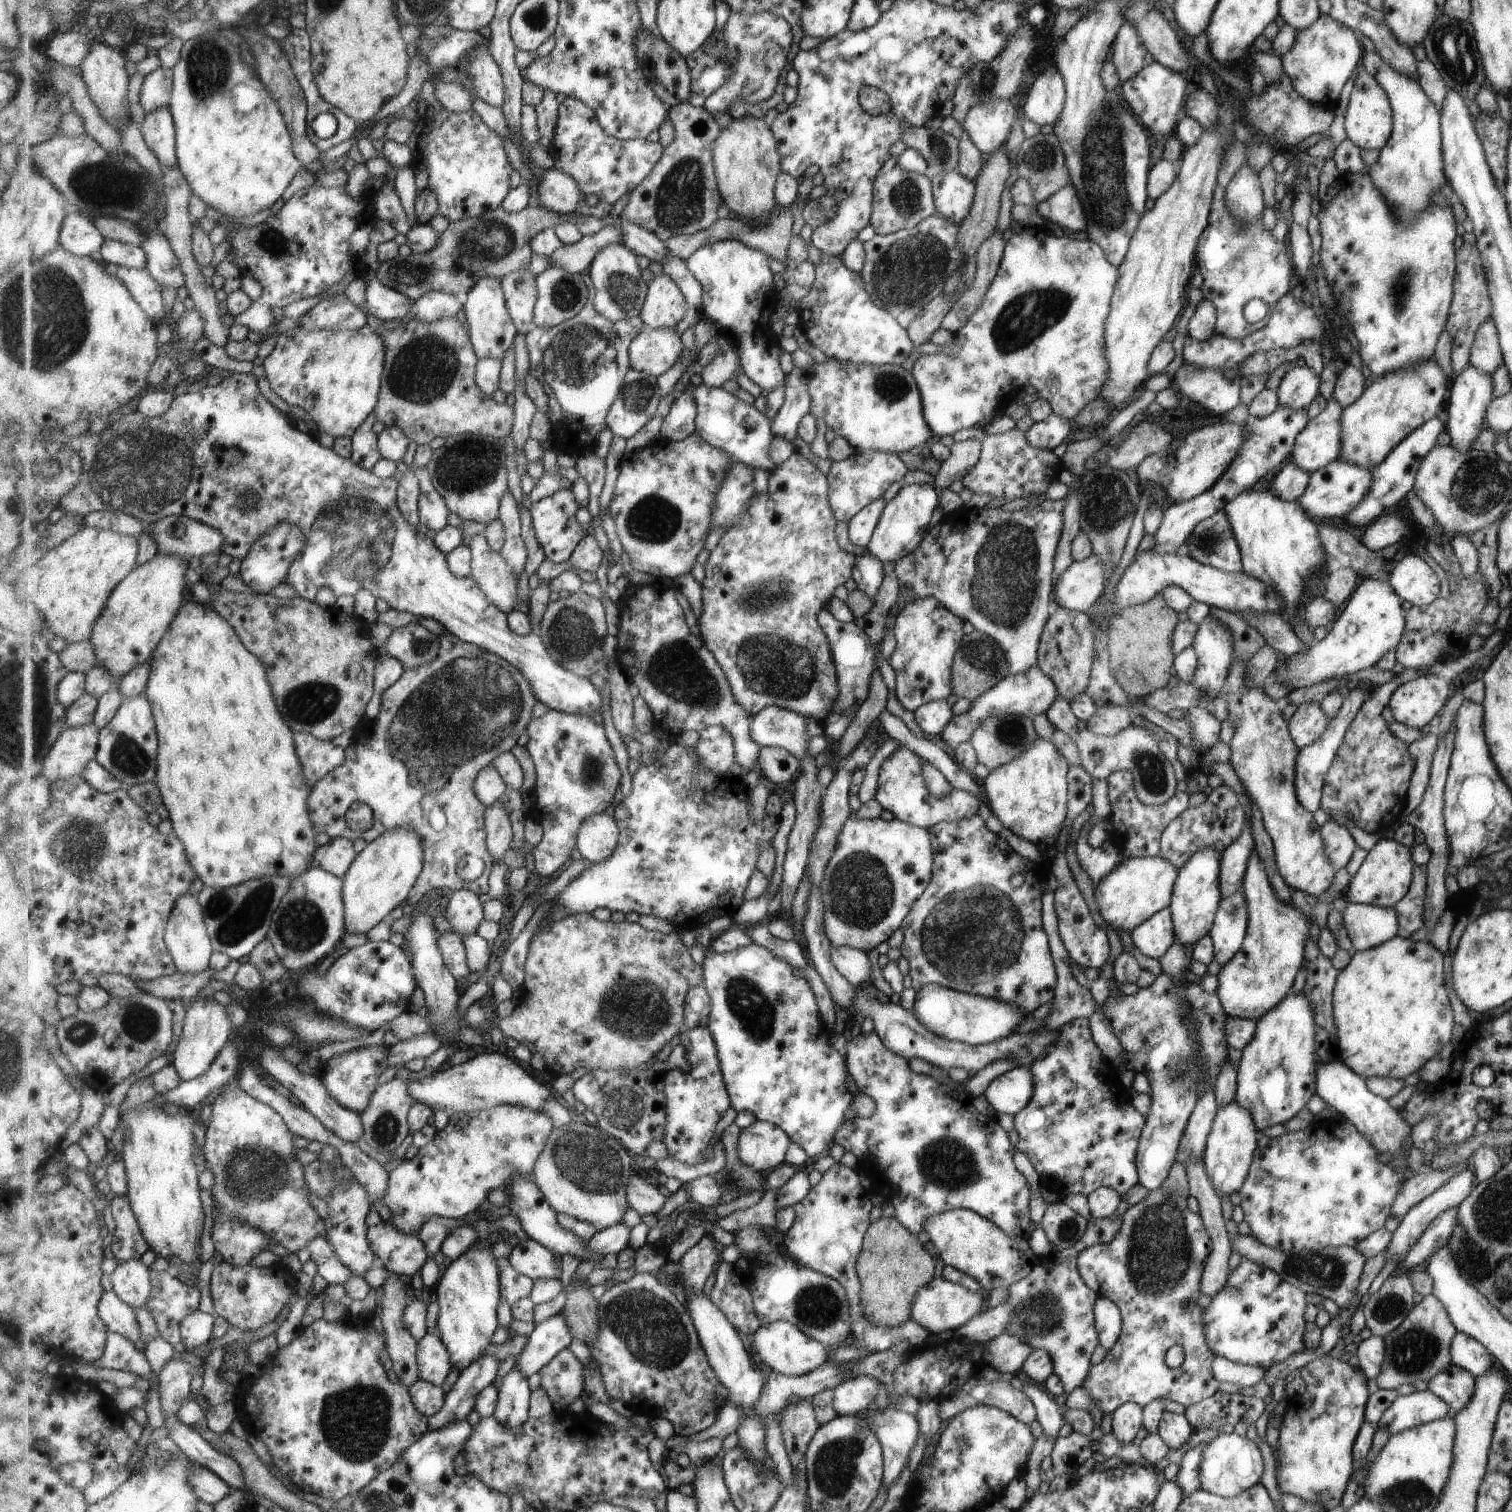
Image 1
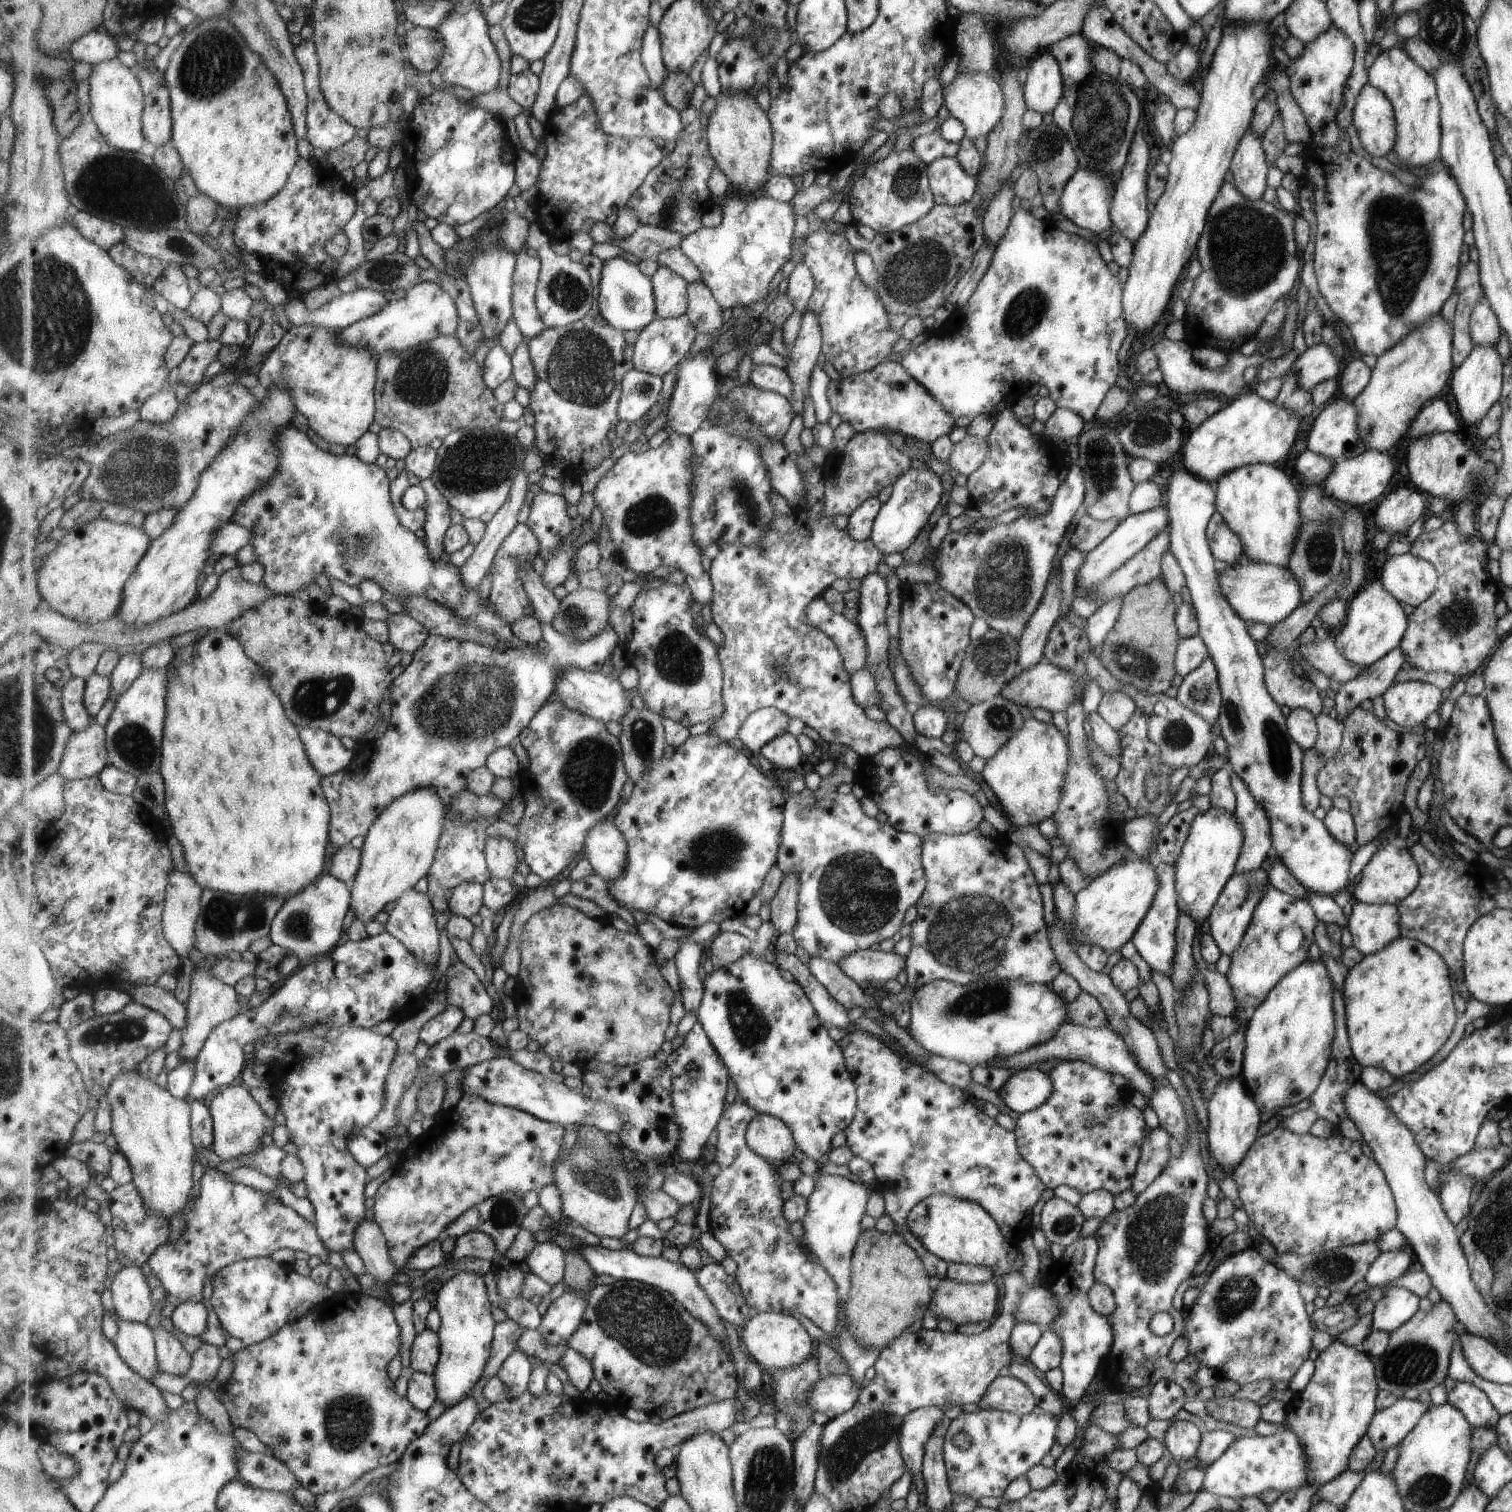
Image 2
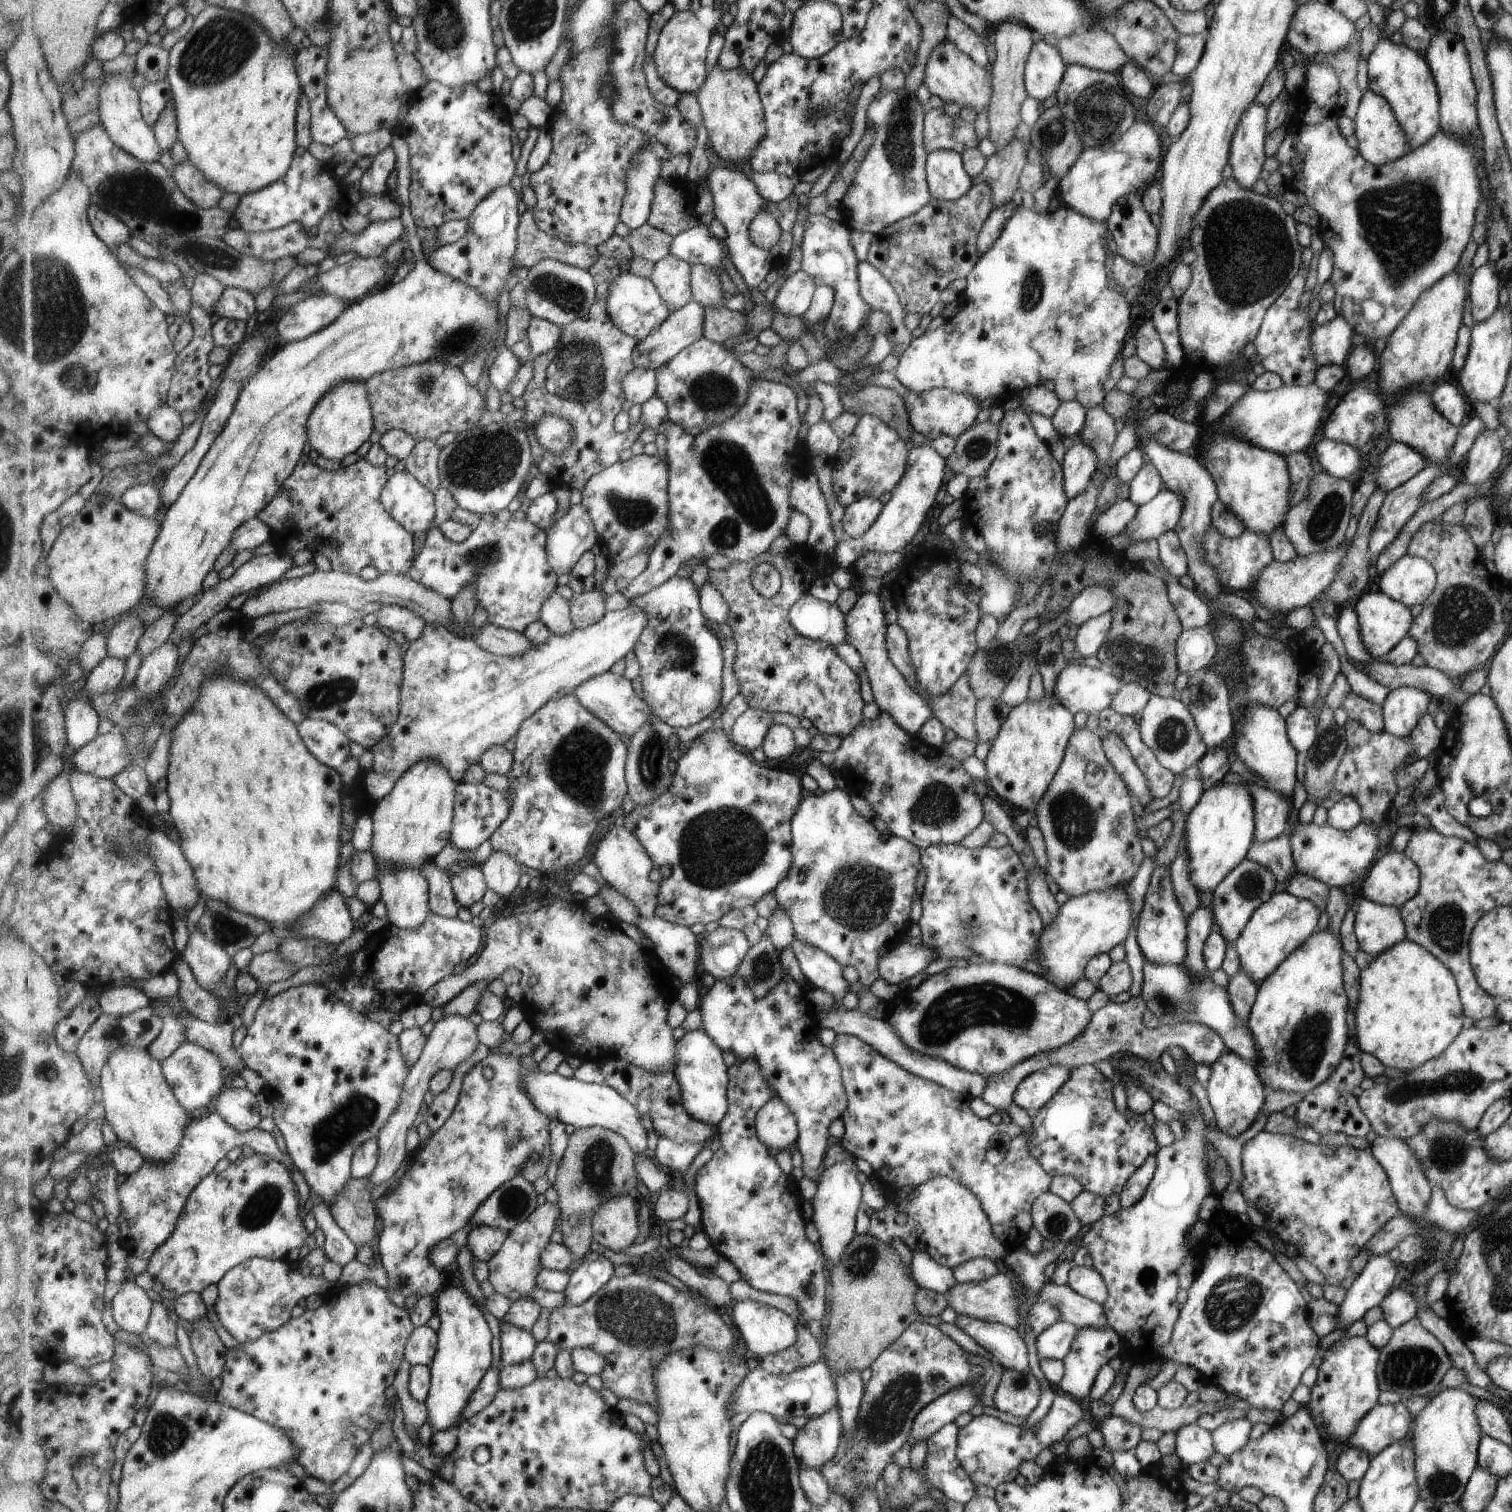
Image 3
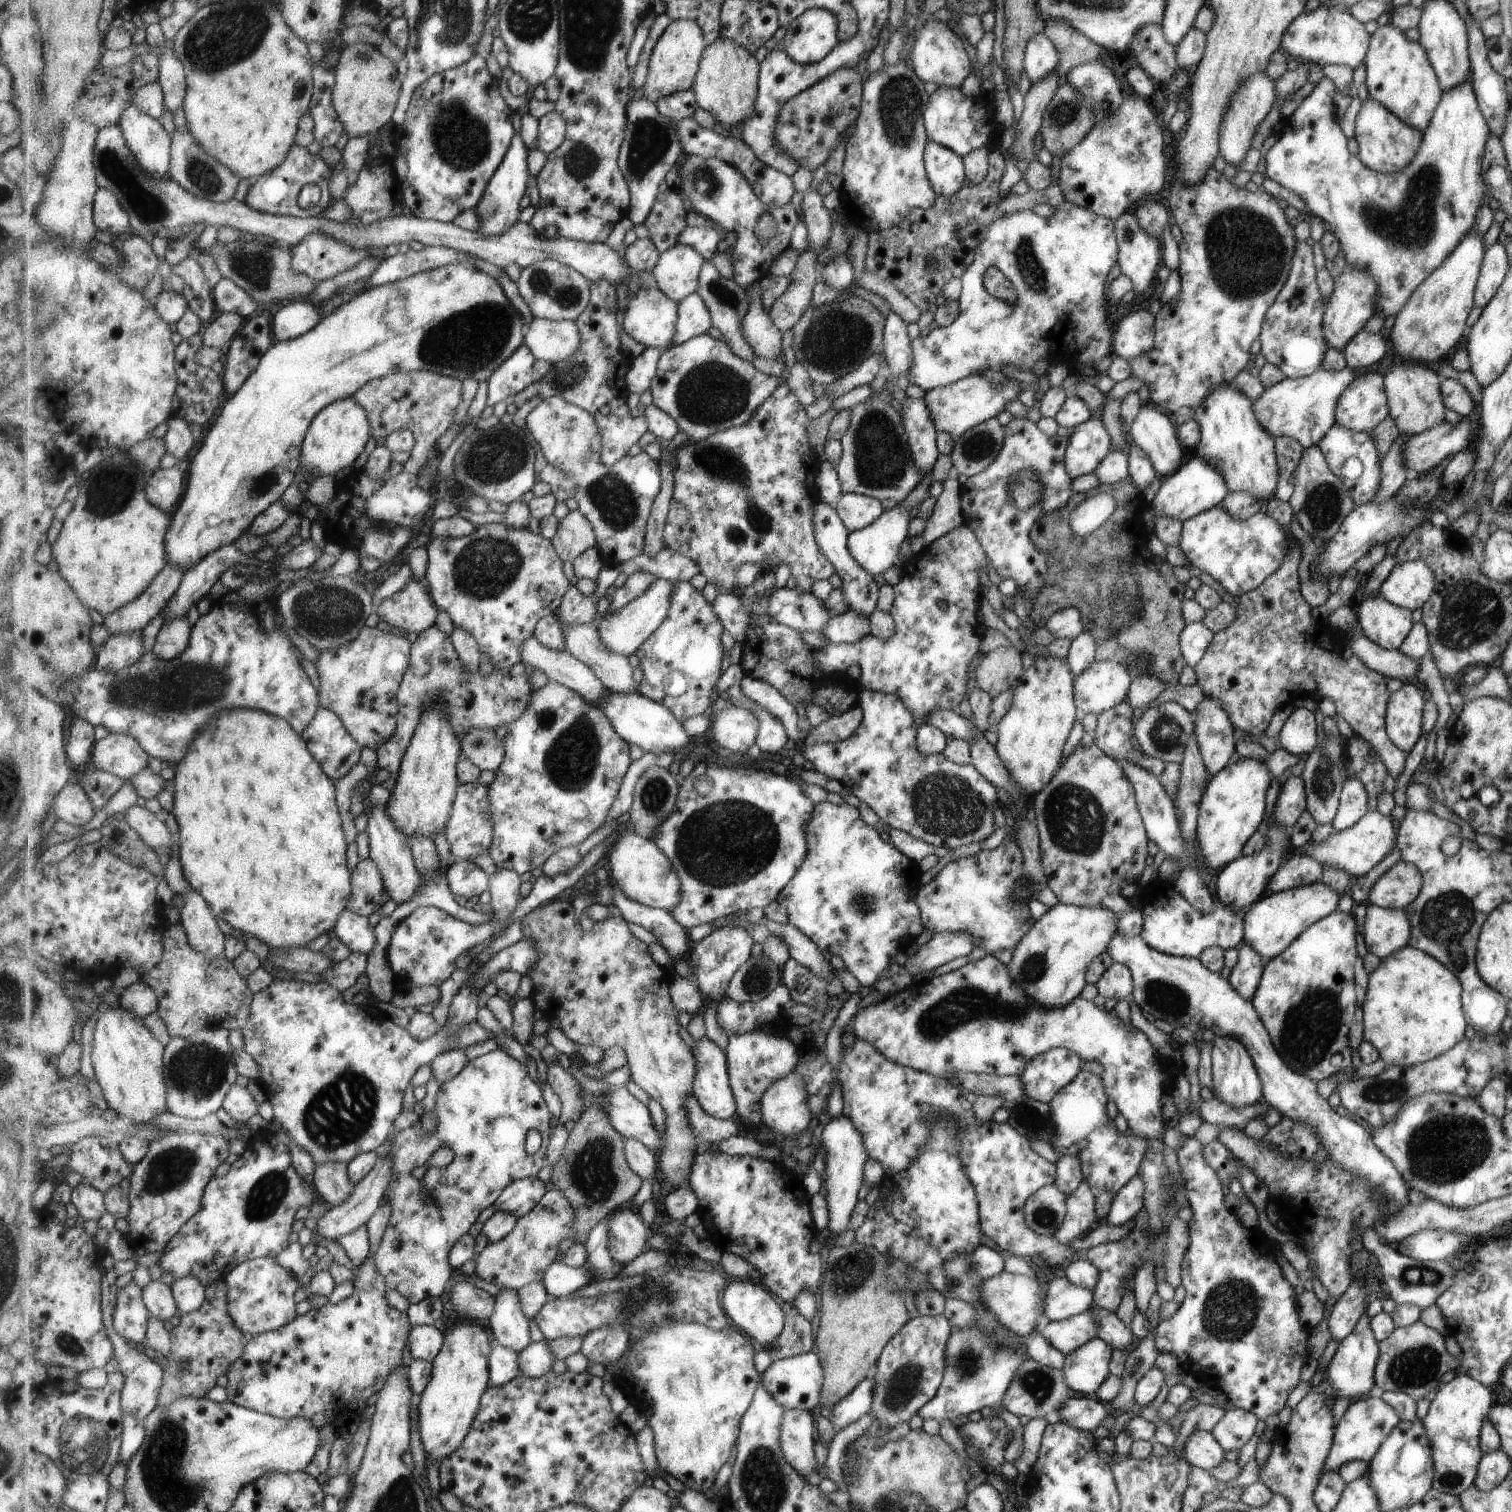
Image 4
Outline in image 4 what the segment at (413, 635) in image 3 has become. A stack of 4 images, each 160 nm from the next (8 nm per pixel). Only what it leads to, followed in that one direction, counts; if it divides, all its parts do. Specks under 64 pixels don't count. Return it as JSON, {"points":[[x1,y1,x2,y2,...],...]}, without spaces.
{"points":[[411,576,411,580,407,582,407,586,403,590,385,600,381,606,376,606,376,614,382,622,390,625,393,631,398,631,399,633,414,632,419,636,435,625,439,609,440,607,435,603,430,588,426,584,419,584]]}

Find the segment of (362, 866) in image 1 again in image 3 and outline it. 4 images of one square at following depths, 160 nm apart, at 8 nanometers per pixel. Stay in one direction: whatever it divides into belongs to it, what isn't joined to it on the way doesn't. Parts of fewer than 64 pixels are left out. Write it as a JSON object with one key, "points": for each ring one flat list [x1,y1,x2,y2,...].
{"points":[[424,759,412,766,398,780,395,788,373,808,374,837,372,850,379,865,378,872,390,869,422,868,452,842,456,790,458,782,434,759]]}

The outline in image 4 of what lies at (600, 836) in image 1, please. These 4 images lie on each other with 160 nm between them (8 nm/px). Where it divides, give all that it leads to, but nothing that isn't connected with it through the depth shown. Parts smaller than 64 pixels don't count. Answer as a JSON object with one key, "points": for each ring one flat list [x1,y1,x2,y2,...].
{"points":[[637,833,621,835,612,848,608,860,612,881,619,884,629,898,643,902,645,906,664,909,670,913,675,906,679,906,683,898,683,890,677,868,652,839,643,838]]}

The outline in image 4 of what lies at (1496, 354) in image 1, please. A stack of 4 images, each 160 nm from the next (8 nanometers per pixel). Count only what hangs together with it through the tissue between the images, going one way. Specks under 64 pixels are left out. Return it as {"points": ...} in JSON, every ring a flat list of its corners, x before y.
{"points":[[1496,240,1483,254,1482,268,1478,273,1478,285,1475,286,1475,307,1483,309,1495,294,1507,271,1507,256,1505,249]]}

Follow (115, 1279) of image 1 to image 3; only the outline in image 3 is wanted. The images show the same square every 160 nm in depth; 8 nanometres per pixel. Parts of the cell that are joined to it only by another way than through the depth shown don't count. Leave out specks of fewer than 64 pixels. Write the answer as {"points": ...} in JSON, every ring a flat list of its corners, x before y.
{"points":[[125,1281,112,1298,112,1305,119,1328,142,1334,147,1340,151,1340,144,1332,154,1308,154,1301,147,1296,147,1290,143,1290,134,1281]]}

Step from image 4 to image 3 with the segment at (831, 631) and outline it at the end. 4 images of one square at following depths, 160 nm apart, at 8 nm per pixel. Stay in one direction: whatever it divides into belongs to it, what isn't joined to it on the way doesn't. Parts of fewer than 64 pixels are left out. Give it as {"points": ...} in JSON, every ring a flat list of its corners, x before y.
{"points":[[863,591,857,598,857,604,844,616,846,623,846,643,851,645,859,654,862,666,868,676,873,702,880,711,886,712,895,724,902,727,910,734,916,734,925,720,932,716,927,703,904,681,904,676,893,666,889,660,885,631,887,622,883,615,883,603,879,598,879,592]]}

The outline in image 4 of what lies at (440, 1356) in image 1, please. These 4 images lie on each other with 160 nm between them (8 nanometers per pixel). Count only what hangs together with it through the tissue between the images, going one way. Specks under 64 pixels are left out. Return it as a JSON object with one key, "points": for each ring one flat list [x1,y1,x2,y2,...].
{"points":[[415,1325,408,1344,414,1360,434,1362,445,1344,445,1334,433,1325]]}

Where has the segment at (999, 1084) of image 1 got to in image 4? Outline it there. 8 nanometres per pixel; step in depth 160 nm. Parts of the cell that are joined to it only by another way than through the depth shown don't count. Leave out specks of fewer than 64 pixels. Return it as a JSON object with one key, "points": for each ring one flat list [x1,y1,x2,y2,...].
{"points":[[1051,1048,1035,1056,1020,1075,1028,1098,1048,1104,1080,1072,1083,1061,1065,1048]]}

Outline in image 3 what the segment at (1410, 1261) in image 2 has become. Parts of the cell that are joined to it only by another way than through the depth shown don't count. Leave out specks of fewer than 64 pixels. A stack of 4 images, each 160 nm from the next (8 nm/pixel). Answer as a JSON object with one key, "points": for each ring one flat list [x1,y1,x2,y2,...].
{"points":[[1387,1255,1369,1258,1338,1306,1338,1326,1344,1326,1345,1330,1355,1320,1361,1320,1363,1314,1378,1305,1397,1284,1401,1274,1402,1269]]}

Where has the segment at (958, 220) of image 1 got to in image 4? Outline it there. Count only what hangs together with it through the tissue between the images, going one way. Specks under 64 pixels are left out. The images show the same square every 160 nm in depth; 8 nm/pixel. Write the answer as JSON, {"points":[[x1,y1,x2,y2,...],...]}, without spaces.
{"points":[[928,141,925,147,925,168,927,179,937,196,951,197,962,188,965,168,962,158,949,148]]}

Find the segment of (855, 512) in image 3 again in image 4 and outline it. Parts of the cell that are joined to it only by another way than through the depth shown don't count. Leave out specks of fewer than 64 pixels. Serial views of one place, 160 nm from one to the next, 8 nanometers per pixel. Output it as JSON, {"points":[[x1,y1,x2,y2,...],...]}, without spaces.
{"points":[[842,493,833,506,848,533,870,525,884,512,878,499,854,493]]}

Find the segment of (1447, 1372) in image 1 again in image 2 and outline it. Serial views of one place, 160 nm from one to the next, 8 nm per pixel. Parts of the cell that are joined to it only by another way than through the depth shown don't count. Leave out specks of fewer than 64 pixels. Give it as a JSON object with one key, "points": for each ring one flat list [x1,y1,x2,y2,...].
{"points":[[1444,1378,1442,1382,1446,1392,1446,1402,1461,1411,1471,1427,1485,1426,1494,1430,1499,1413,1491,1406,1487,1395,1473,1383]]}

